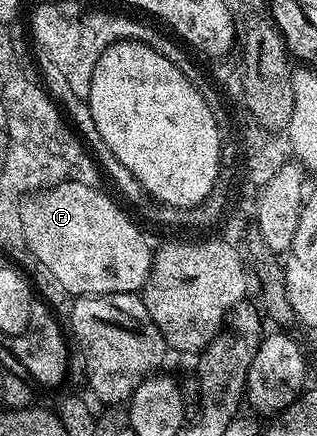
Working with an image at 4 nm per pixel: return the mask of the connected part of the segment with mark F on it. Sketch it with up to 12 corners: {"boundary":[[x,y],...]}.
{"boundary":[[98,185],[30,208],[34,261],[72,296],[134,294],[153,246]]}

